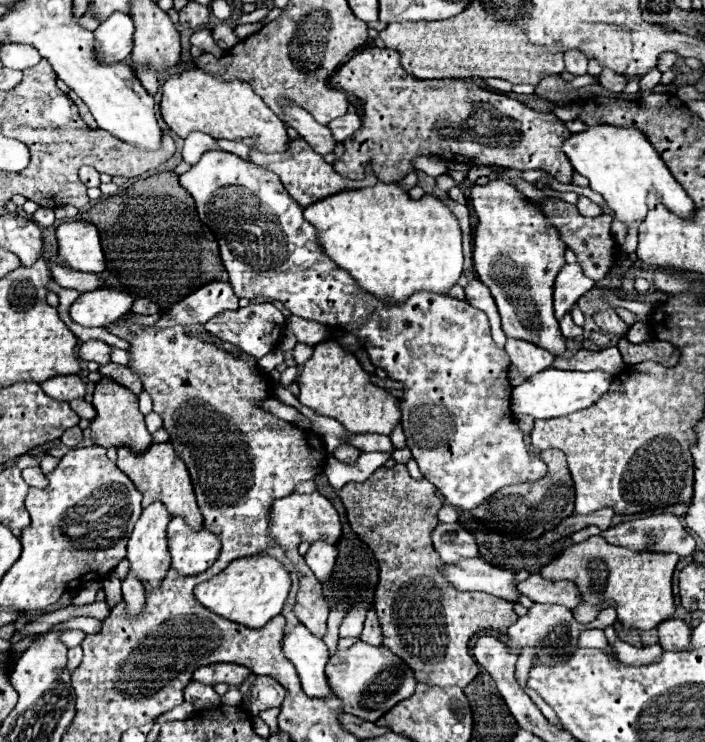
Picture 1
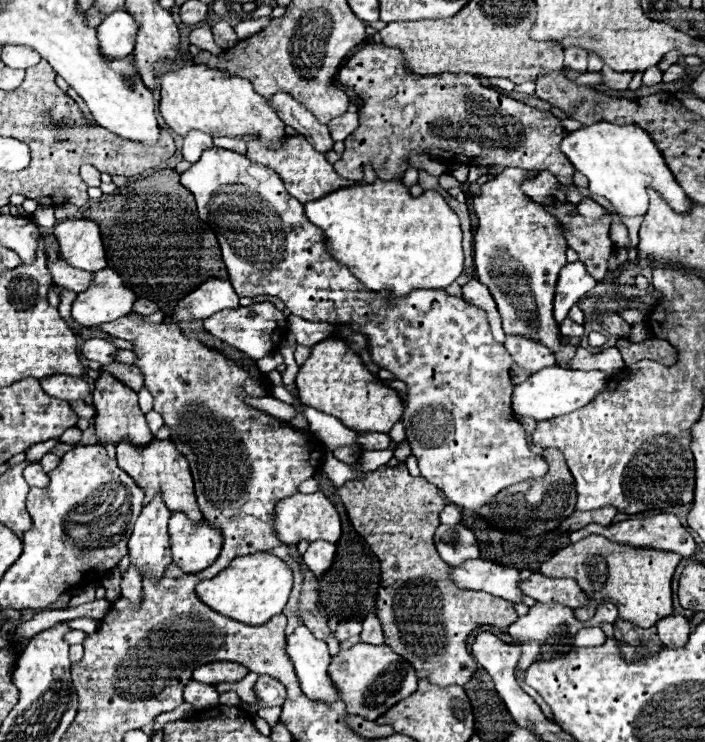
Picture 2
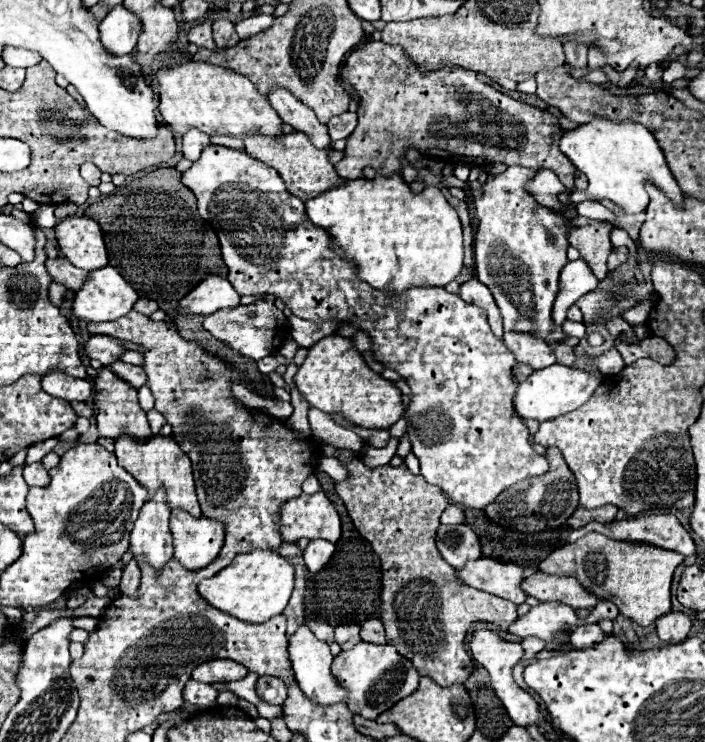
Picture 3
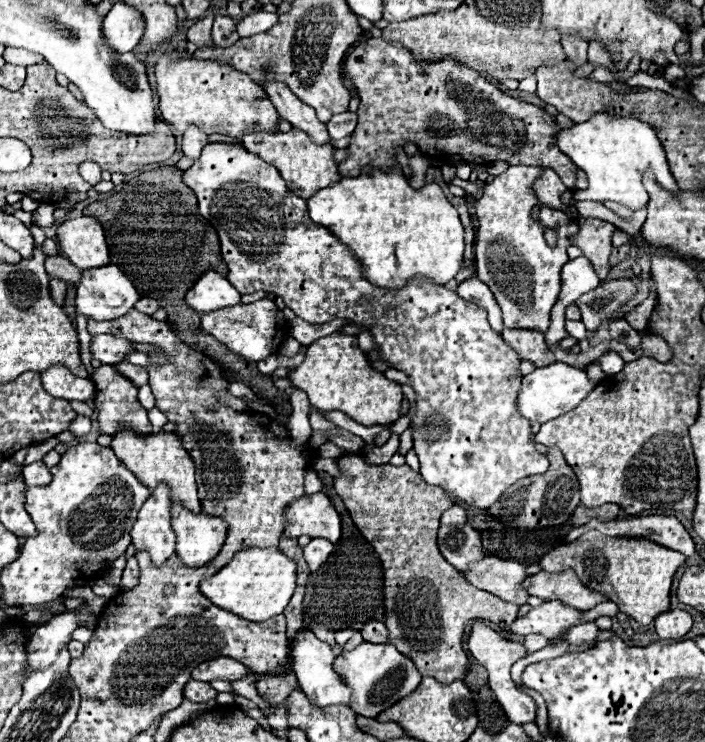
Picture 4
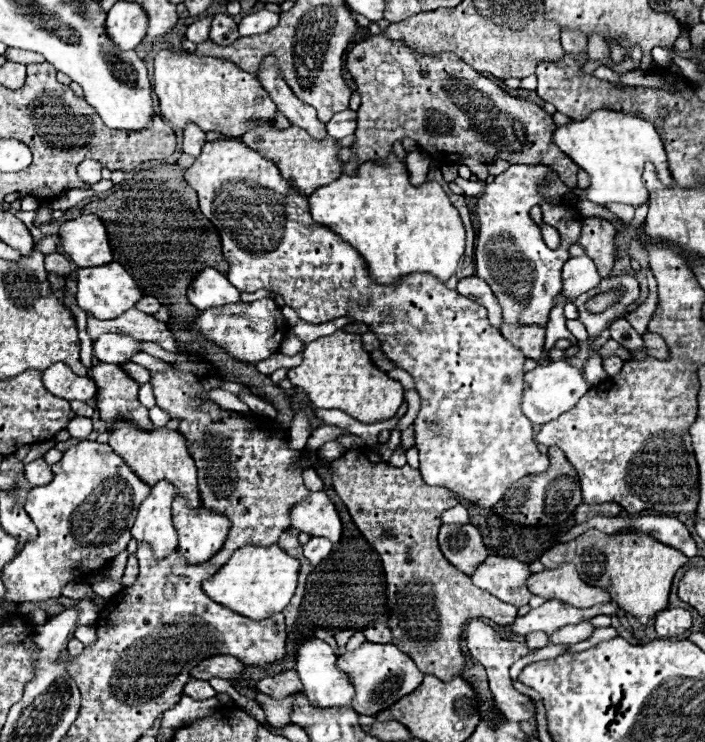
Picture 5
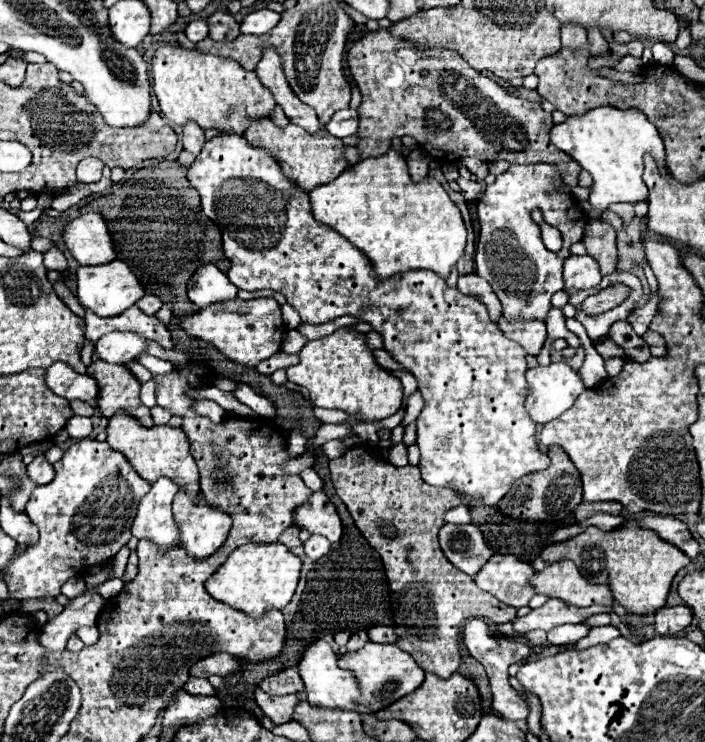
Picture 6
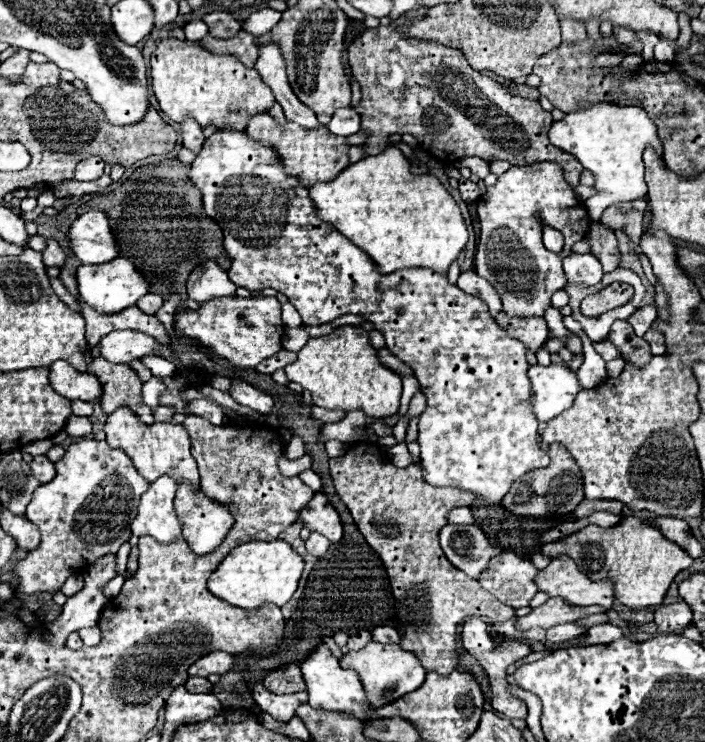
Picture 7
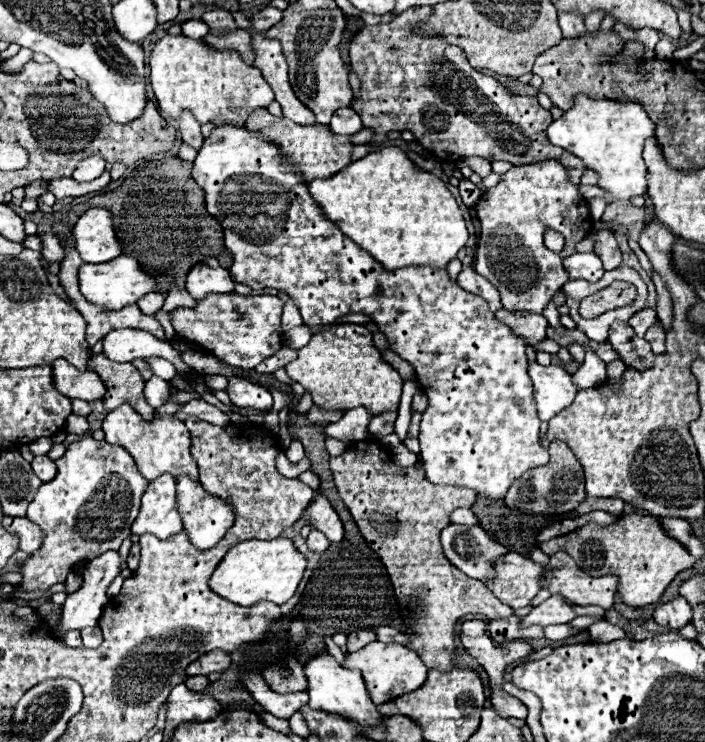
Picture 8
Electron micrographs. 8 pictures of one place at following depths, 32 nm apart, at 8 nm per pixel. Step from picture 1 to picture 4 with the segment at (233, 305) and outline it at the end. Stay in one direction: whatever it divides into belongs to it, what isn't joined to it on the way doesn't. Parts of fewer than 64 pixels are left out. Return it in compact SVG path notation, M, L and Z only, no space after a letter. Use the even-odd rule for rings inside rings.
M204 272L186 294L186 304L202 314L238 302L240 292L218 272Z

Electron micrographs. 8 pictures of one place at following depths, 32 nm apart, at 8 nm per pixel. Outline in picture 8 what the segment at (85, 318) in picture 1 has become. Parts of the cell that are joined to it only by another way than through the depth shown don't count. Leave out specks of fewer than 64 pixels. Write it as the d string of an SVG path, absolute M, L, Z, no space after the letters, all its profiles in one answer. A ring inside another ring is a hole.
M126 254L102 264L84 264L78 272L78 278L80 278L80 292L86 296L86 300L100 304L104 308L116 308L116 310L128 304L134 304L144 294L156 288L154 276L146 274L142 266L132 256L126 256Z

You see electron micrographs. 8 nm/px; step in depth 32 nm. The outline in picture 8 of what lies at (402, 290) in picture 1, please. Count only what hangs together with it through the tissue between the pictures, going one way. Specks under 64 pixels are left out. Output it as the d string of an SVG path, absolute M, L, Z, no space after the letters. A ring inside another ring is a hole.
M398 146L370 152L326 180L322 178L312 180L310 194L322 206L324 216L334 224L338 224L338 228L346 236L350 236L358 246L362 246L380 264L384 264L386 270L396 270L412 264L418 266L428 264L428 266L444 268L452 258L456 258L458 250L468 240L462 210L458 208L456 198L450 194L446 184L438 176L420 170L408 158L408 154Z

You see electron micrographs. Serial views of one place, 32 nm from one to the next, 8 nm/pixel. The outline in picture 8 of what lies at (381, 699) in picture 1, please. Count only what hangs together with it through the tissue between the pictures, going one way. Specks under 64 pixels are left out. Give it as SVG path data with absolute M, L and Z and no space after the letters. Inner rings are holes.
M378 640L366 644L358 652L346 654L344 666L362 672L366 688L368 688L374 704L390 702L404 692L412 692L412 690L420 688L424 684L426 676L428 676L428 668L422 664L420 656L414 650L410 650L402 644L384 644L384 642L378 642Z

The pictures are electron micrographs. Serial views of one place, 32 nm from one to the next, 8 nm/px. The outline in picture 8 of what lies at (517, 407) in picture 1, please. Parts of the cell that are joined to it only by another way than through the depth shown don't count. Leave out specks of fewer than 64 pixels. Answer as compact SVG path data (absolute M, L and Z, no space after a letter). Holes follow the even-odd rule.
M532 362L528 374L534 382L534 398L538 402L540 420L550 420L562 408L572 404L578 390L572 376L562 366L542 366Z

